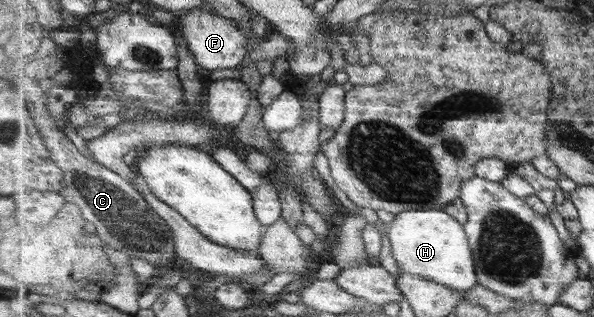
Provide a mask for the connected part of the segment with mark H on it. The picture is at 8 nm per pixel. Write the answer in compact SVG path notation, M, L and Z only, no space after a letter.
M410 210L395 216L389 224L388 239L392 255L399 268L449 286L457 291L469 291L479 282L474 252L465 225L445 210Z

